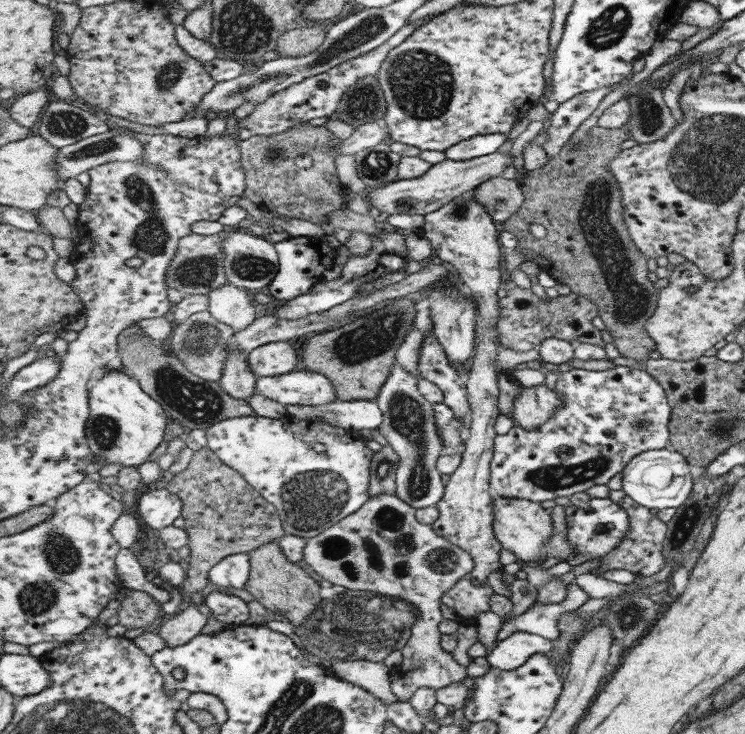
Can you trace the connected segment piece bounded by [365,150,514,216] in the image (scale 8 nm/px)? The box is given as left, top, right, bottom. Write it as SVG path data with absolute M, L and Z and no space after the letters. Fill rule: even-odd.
M510 150L508 152L498 151L488 156L472 159L472 161L452 161L448 159L436 163L432 170L422 178L400 179L388 184L388 186L376 188L376 190L369 189L365 195L370 199L373 207L382 211L386 216L396 214L428 216L446 207L450 202L460 199L465 193L474 192L484 184L484 181L504 176L504 172L508 170L509 166L514 167L513 162L514 154Z

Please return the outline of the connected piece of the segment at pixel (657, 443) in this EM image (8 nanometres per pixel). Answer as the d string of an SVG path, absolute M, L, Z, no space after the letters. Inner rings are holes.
M616 365L615 368L608 370L585 370L572 369L559 375L555 382L555 390L561 396L561 407L555 412L548 422L545 422L537 429L528 430L522 425L514 425L514 428L505 435L498 435L495 450L496 454L493 460L493 471L491 478L492 490L497 496L506 498L521 498L533 500L537 503L546 502L546 500L556 500L559 496L568 496L577 492L584 492L594 485L607 485L610 478L618 472L622 472L623 468L641 452L647 450L658 450L665 448L670 444L669 420L671 417L671 406L668 404L666 393L660 383L654 380L653 376L648 374L644 367L641 366L621 366Z

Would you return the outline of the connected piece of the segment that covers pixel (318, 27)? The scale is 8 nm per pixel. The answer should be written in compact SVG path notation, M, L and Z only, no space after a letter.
M314 24L303 29L287 32L280 39L277 51L280 56L306 56L317 52L328 38L329 28L325 24Z

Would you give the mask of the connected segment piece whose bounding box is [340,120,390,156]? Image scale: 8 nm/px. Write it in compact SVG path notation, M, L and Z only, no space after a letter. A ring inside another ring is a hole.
M386 120L365 124L355 129L353 135L344 141L341 154L355 154L366 150L368 146L376 146L390 140L390 131Z

